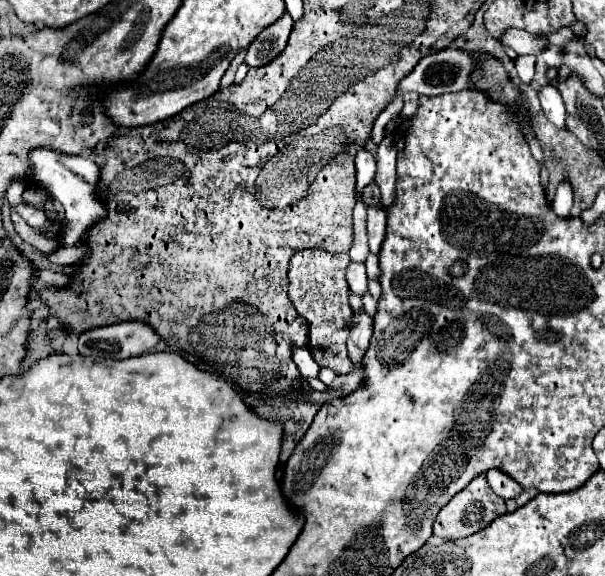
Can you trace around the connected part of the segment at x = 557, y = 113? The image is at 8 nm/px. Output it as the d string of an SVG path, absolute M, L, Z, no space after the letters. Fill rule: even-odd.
M546 84L546 86L542 86L542 88L538 90L538 100L540 100L540 106L542 106L546 118L548 118L554 126L566 128L566 126L564 126L566 108L564 108L564 102L562 102L560 92L558 92L554 86Z

